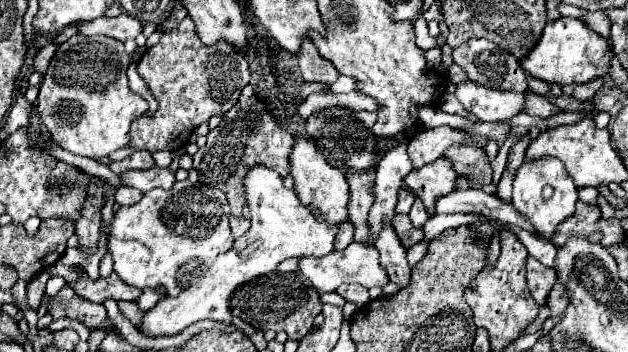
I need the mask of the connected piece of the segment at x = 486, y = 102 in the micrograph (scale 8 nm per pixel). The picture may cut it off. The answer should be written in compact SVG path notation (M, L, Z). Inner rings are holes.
M475 82L457 86L455 96L465 106L465 110L473 112L481 122L511 120L519 112L525 112L525 94L497 92Z

